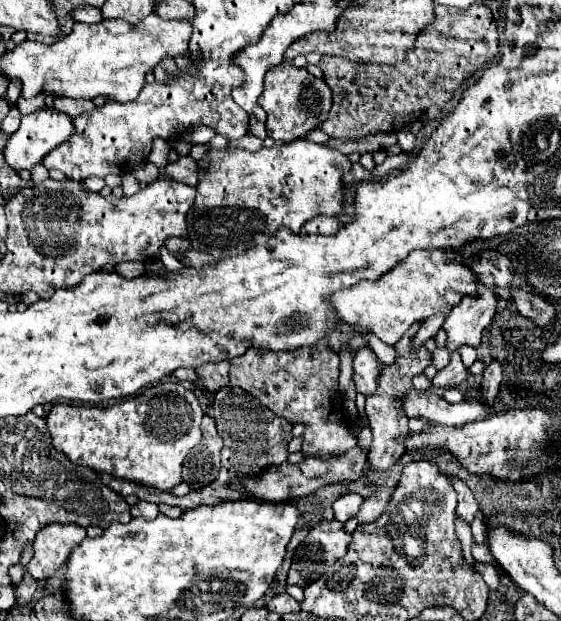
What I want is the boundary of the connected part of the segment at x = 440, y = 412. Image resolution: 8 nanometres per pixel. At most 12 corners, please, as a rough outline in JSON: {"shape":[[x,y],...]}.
{"shape":[[409,389],[409,419],[453,427],[483,419],[493,407],[473,399],[451,405],[431,389]]}

